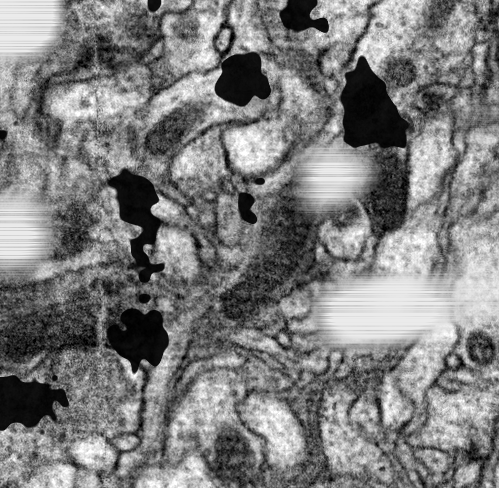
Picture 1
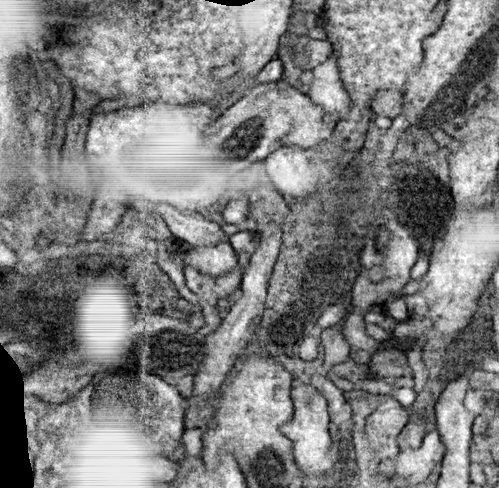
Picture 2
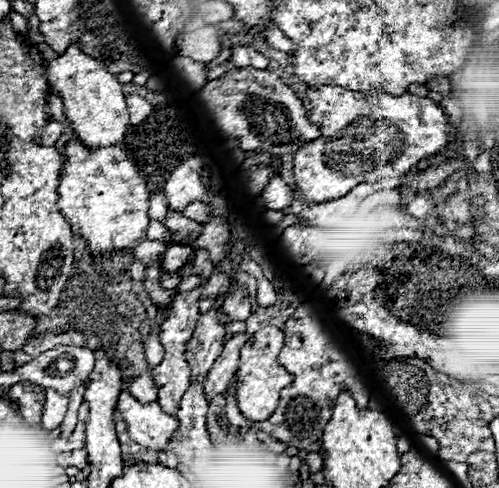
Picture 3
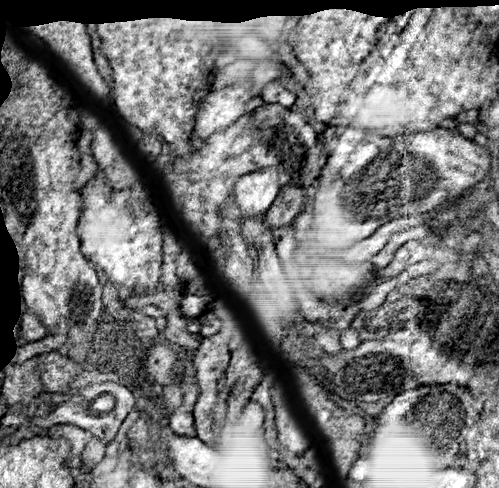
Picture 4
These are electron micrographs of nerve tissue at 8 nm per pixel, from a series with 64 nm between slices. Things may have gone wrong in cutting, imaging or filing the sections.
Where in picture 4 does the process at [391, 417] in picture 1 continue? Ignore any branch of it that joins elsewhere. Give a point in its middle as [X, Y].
[201, 463]

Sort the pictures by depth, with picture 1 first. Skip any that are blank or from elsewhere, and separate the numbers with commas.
1, 2, 3, 4

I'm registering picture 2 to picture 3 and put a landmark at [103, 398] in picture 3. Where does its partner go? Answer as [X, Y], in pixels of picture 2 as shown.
[453, 437]

